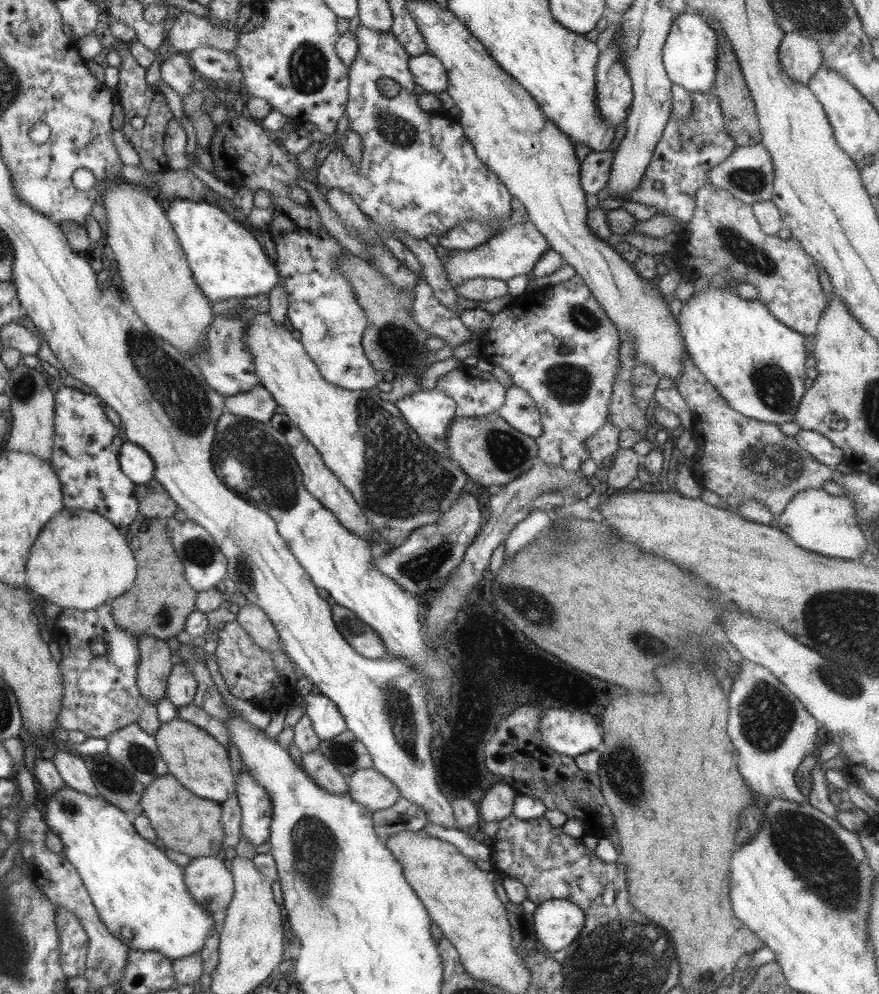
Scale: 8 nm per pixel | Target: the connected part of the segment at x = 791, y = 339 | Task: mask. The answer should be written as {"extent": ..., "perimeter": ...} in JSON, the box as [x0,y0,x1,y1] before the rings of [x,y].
{"extent":[679,284,811,426],"perimeter":[[[732,284],[724,288],[709,285],[704,291],[694,293],[683,302],[679,325],[686,352],[694,366],[732,409],[748,418],[778,426],[794,420],[802,397],[807,392],[804,386],[806,360],[811,350],[804,335],[782,324],[760,301],[744,299],[734,293]]]}

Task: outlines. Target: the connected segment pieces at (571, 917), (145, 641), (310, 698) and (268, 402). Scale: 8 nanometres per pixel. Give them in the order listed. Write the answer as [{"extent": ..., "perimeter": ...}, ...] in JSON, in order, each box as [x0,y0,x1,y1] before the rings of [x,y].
[{"extent":[533,900,585,953],"perimeter":[[[544,900],[533,912],[540,944],[552,953],[574,943],[585,924],[584,911],[570,900]]]},{"extent":[138,636,174,704],"perimeter":[[[142,636],[138,640],[140,652],[138,689],[150,703],[158,704],[159,700],[166,696],[174,655],[168,644],[156,636]]]},{"extent":[303,693,347,740],"perimeter":[[[309,693],[303,698],[307,705],[306,715],[310,718],[314,732],[322,740],[330,740],[347,730],[345,717],[338,707],[322,694]]]},{"extent":[225,385,278,423],"perimeter":[[[256,385],[248,392],[225,397],[225,410],[261,423],[270,423],[278,404],[264,385]]]}]

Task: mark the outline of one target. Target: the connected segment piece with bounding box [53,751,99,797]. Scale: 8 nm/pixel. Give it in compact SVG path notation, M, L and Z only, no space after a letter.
M56 751L53 763L62 780L70 788L93 797L99 796L96 784L82 756L74 756L67 751Z

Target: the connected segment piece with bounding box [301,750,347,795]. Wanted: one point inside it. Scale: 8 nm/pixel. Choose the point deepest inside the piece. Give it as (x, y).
(321, 770)

